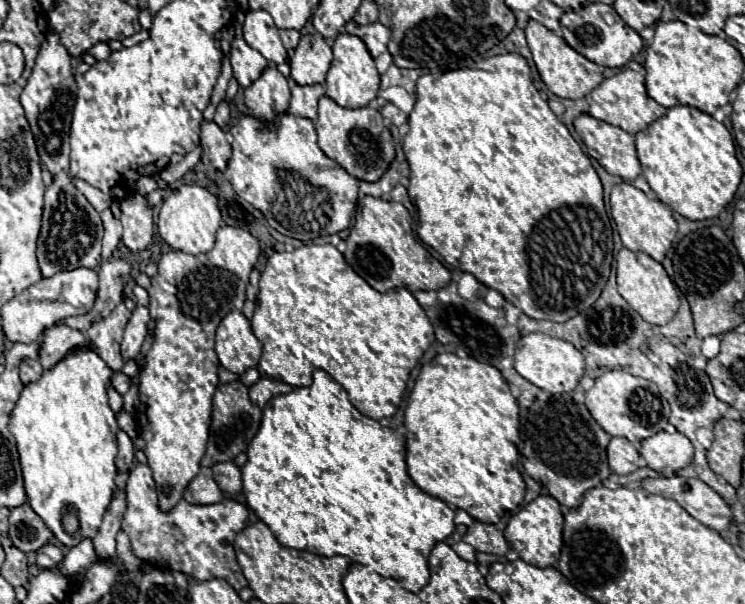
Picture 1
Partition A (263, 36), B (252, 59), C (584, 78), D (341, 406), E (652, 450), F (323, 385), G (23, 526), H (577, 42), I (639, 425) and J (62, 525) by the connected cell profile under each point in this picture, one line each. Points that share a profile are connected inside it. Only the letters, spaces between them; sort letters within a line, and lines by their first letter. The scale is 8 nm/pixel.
A
B
C
D F
E
G
H
I
J

